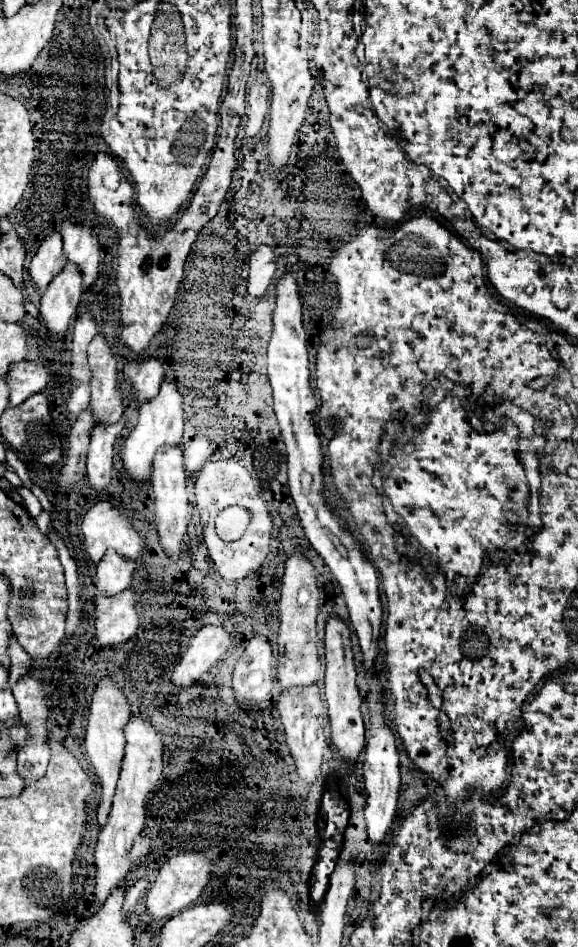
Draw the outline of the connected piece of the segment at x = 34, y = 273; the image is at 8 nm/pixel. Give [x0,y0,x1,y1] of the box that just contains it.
[28,231,66,293]

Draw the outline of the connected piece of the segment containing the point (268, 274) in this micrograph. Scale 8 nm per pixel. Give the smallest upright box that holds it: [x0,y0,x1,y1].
[248,249,276,297]

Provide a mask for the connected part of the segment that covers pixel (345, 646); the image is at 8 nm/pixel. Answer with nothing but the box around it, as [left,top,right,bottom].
[324,615,366,765]

